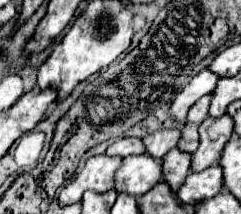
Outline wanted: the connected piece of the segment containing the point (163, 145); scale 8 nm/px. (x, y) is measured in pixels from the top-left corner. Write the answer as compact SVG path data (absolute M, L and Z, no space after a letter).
M158 129L152 135L144 137L146 151L156 159L162 159L170 149L178 147L178 141L180 141L178 129Z

